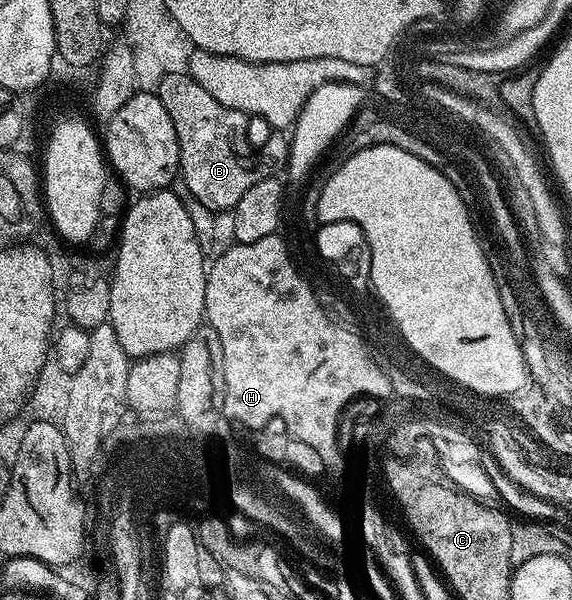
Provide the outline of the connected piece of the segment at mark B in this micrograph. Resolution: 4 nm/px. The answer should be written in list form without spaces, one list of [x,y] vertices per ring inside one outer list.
[[[187,72],[177,74],[167,74],[161,79],[157,89],[157,95],[161,98],[161,106],[165,106],[165,111],[169,114],[173,122],[173,130],[177,130],[177,146],[179,147],[179,176],[181,184],[187,187],[186,195],[190,199],[201,202],[201,206],[209,206],[209,210],[214,212],[226,212],[234,210],[237,202],[241,202],[245,190],[253,186],[258,180],[268,179],[272,175],[274,168],[284,167],[285,157],[289,152],[289,144],[286,139],[282,140],[282,135],[271,134],[263,140],[263,145],[256,150],[251,145],[251,132],[247,129],[249,117],[241,110],[233,110],[229,106],[223,106],[213,98],[202,86],[197,86],[195,79]]]

